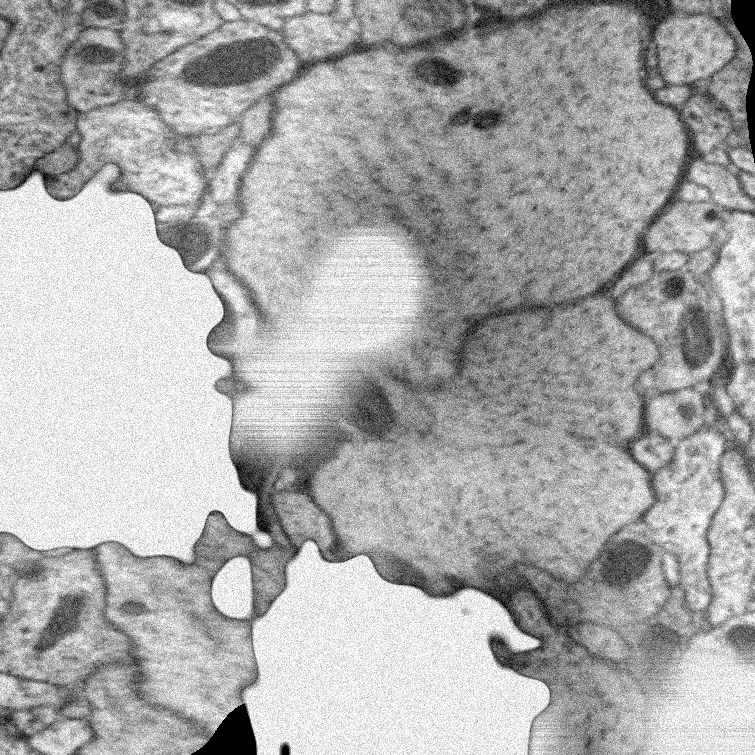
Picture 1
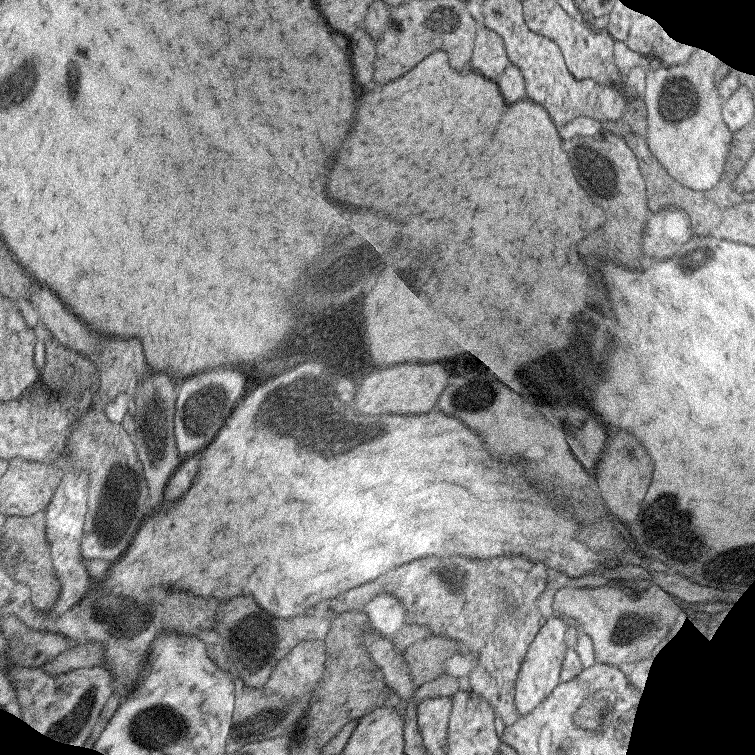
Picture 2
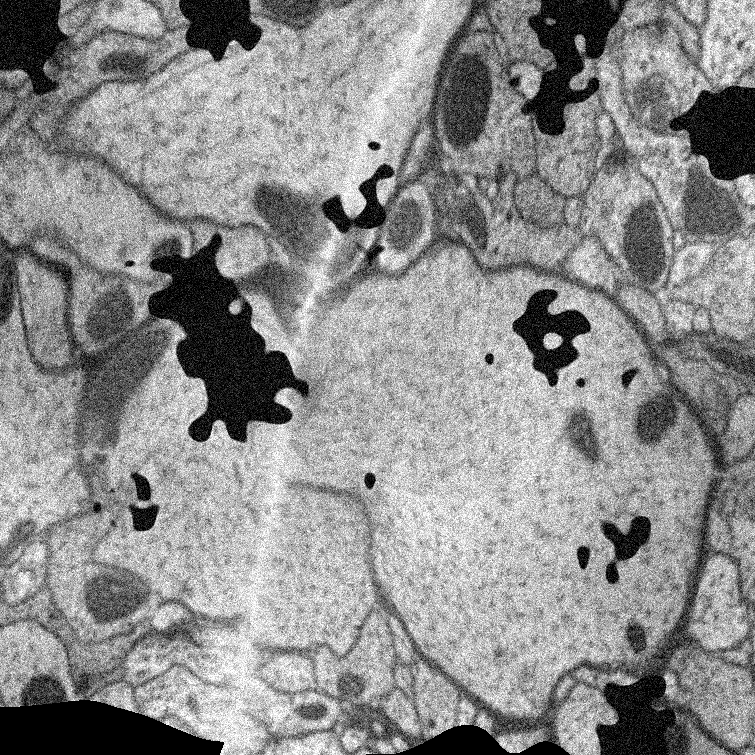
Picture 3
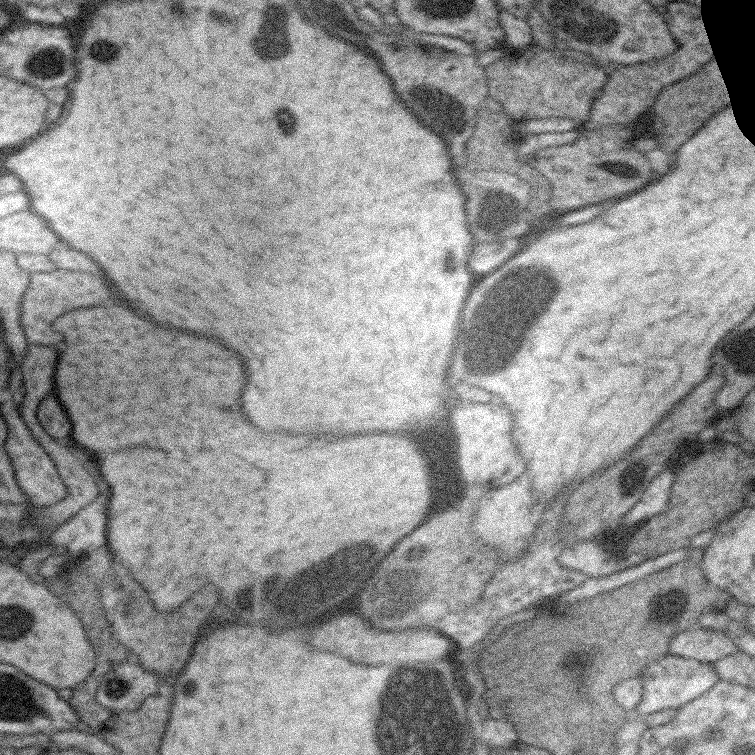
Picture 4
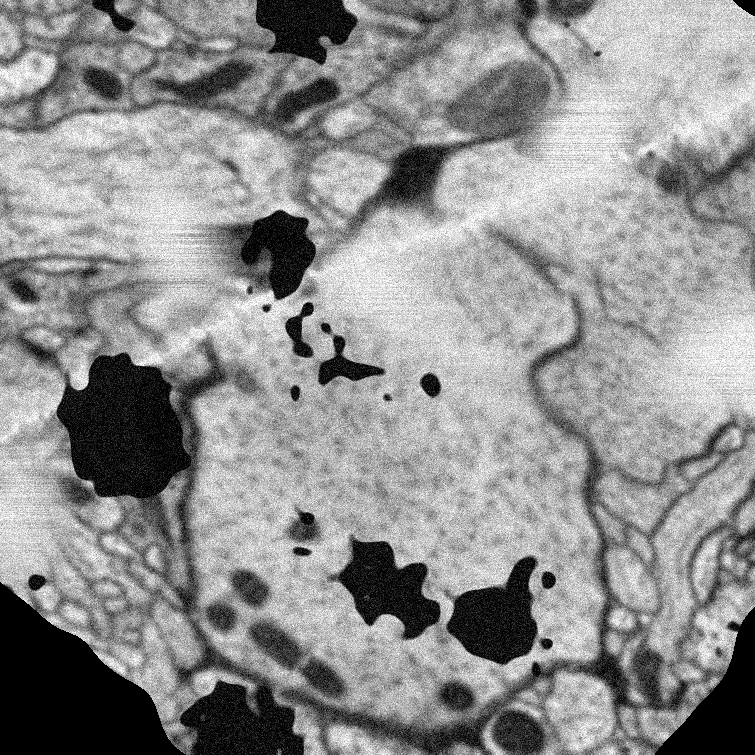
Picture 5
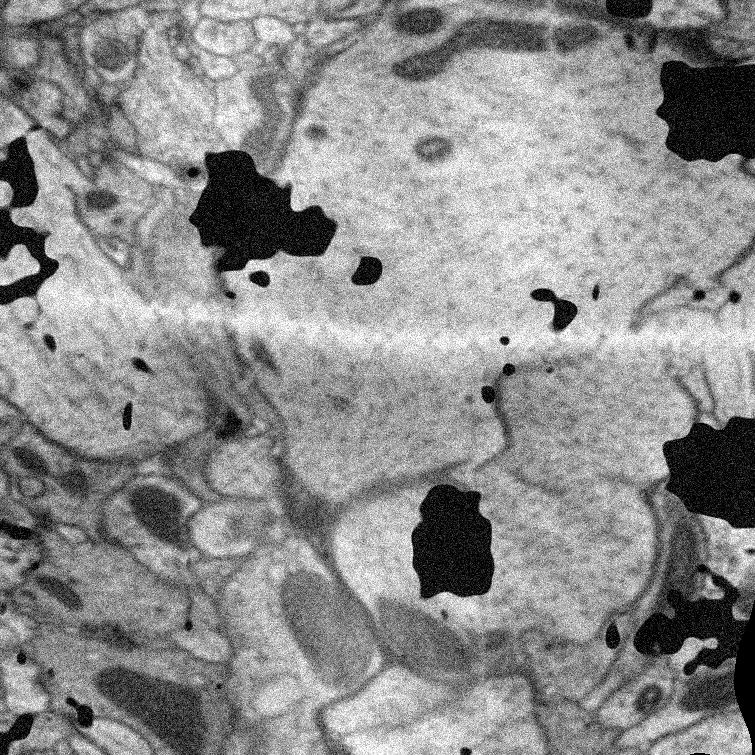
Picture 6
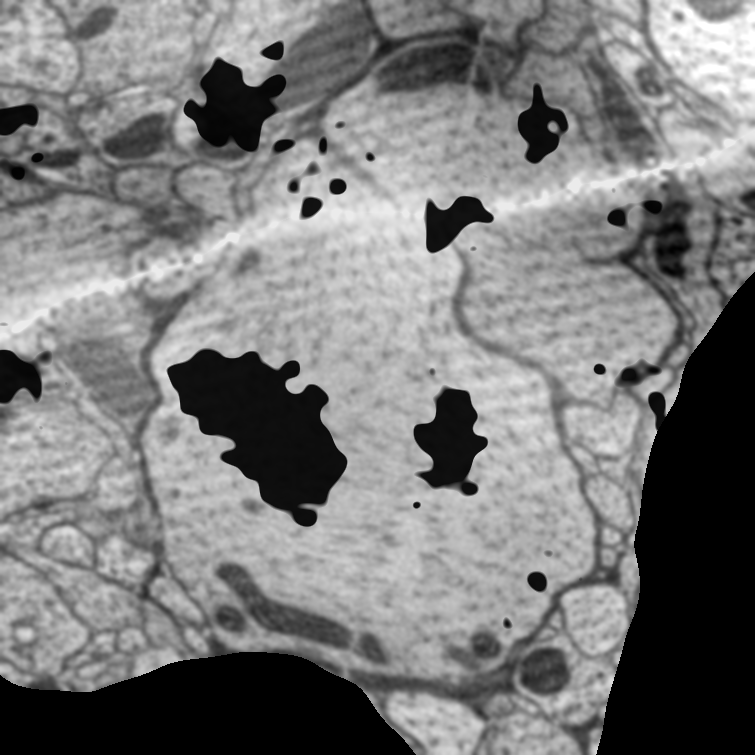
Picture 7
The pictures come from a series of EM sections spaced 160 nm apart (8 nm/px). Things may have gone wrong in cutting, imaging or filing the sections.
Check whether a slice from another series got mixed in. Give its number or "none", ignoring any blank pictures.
none

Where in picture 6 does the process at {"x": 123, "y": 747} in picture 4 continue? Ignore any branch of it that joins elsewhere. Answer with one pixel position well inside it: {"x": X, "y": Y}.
{"x": 575, "y": 739}

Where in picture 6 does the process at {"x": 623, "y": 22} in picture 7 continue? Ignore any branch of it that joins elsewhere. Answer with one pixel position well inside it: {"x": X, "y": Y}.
{"x": 727, "y": 688}

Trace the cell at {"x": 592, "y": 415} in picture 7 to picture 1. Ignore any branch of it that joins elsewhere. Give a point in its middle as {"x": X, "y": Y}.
{"x": 674, "y": 306}

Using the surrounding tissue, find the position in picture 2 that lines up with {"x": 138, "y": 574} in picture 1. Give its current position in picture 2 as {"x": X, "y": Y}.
{"x": 438, "y": 530}

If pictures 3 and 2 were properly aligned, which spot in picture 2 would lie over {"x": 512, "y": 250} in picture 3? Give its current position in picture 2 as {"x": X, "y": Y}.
{"x": 106, "y": 358}

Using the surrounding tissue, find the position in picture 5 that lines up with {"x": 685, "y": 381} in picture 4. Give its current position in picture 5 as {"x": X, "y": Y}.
{"x": 177, "y": 106}

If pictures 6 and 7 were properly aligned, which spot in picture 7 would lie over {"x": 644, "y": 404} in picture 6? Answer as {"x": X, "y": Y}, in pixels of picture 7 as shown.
{"x": 606, "y": 351}

